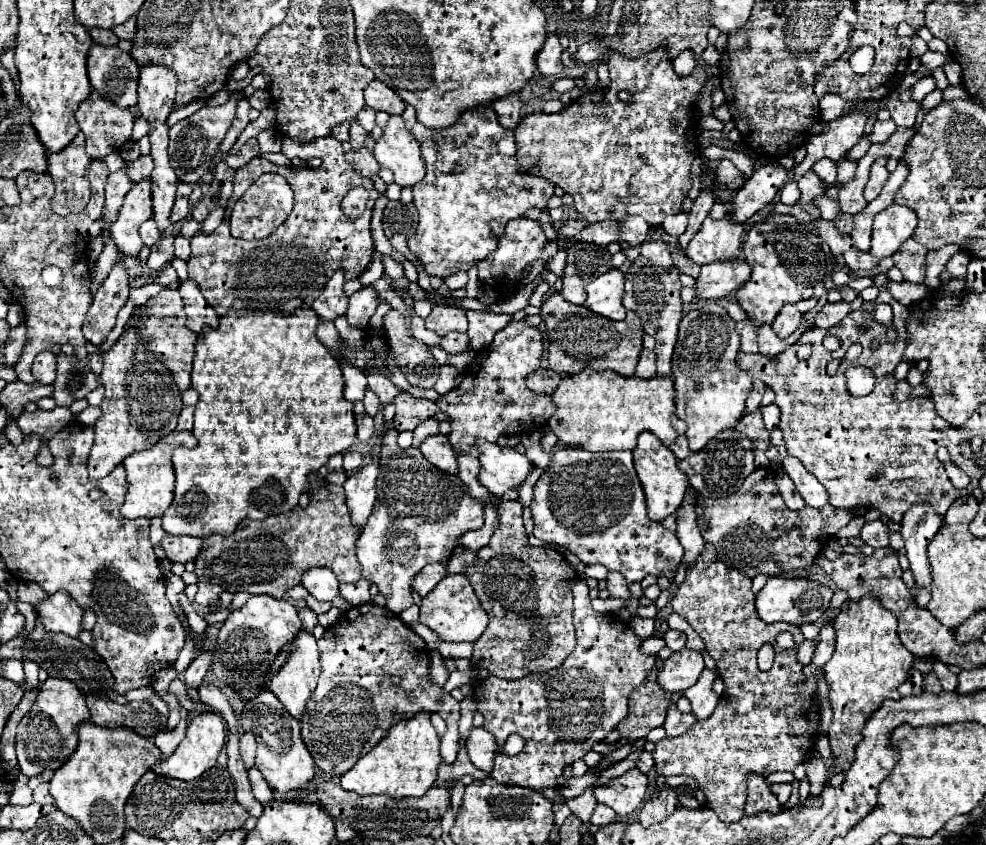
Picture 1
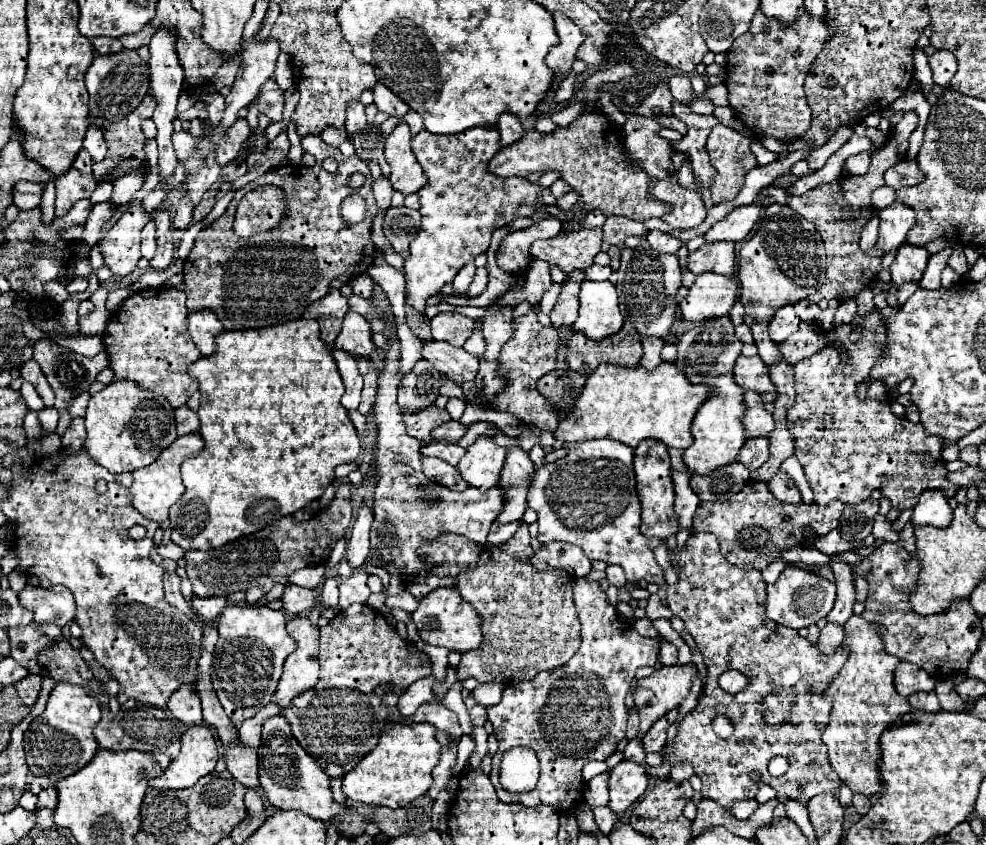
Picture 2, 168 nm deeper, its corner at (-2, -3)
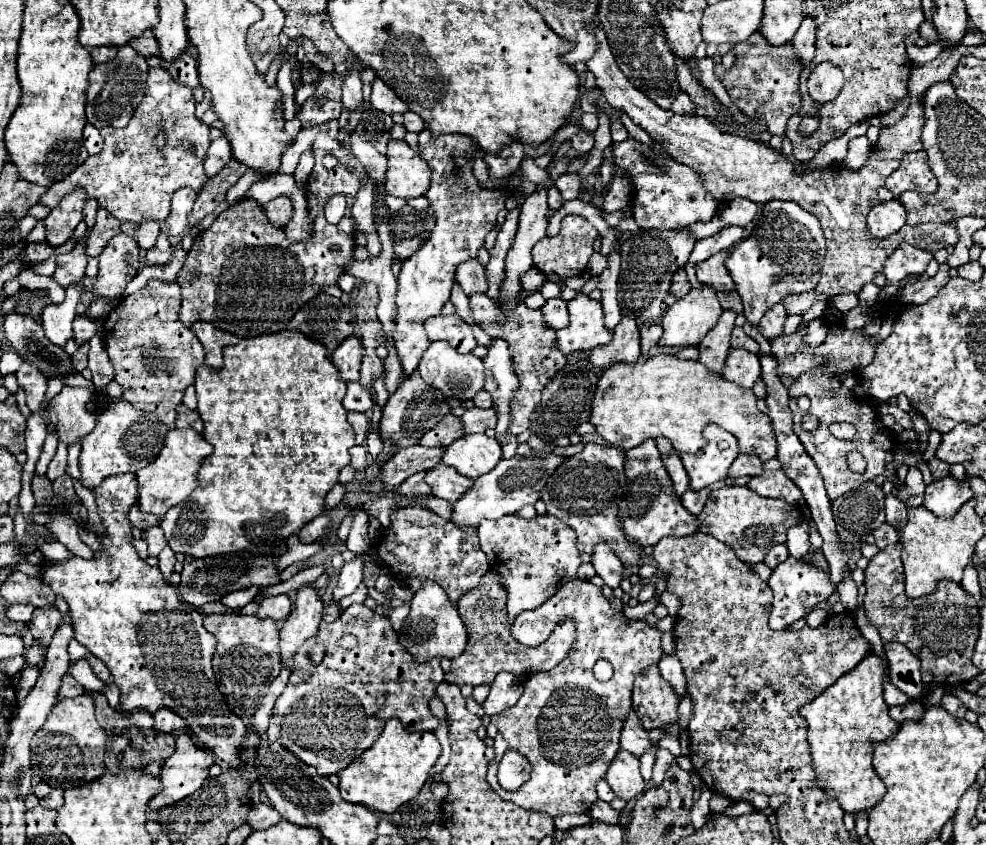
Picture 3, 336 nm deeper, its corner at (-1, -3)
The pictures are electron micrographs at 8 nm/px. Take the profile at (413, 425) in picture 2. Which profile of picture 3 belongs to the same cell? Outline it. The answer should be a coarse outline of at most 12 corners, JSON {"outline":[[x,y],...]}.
{"outline":[[447,413],[419,439],[425,447],[443,445],[463,435],[461,419]]}

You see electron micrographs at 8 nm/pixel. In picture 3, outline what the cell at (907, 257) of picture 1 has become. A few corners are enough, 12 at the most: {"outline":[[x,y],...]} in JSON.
{"outline":[[901,243],[887,257],[889,283],[921,275],[933,253]]}

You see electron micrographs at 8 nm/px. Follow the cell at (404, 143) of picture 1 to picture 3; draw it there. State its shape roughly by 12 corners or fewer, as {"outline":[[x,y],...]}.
{"outline":[[391,139],[385,191],[427,193],[427,163],[403,139]]}

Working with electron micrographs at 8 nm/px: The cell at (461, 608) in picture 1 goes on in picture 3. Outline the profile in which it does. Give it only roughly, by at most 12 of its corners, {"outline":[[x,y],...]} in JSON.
{"outline":[[433,581],[421,585],[399,631],[417,661],[455,659],[467,627]]}

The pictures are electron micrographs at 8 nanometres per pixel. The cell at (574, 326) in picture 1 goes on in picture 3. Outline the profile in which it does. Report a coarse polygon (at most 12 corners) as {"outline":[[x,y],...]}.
{"outline":[[623,317],[609,345],[589,351],[589,363],[605,369],[641,357],[635,319]]}

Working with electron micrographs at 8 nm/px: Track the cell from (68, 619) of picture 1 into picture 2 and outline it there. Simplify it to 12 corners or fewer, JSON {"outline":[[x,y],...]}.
{"outline":[[26,585],[22,607],[38,623],[68,625],[76,611],[64,585],[48,589]]}

